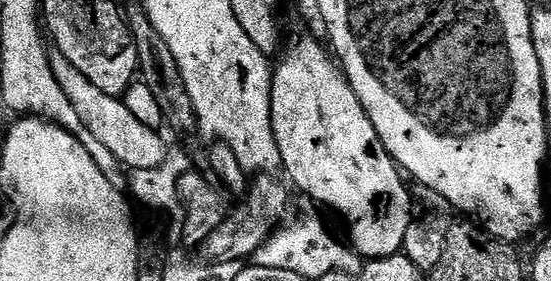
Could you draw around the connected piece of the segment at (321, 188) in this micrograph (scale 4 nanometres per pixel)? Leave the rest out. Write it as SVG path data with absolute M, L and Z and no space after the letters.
M302 38L295 46L287 48L286 55L284 50L281 55L282 63L273 67L270 111L272 132L280 148L282 166L290 169L289 181L295 187L298 185L304 193L311 194L318 202L335 206L346 217L346 222L350 225L349 241L363 259L390 258L401 251L404 232L408 232L412 213L410 190L402 183L403 171L384 148L372 120L364 112L346 75L332 61L331 51L323 46L310 38Z

